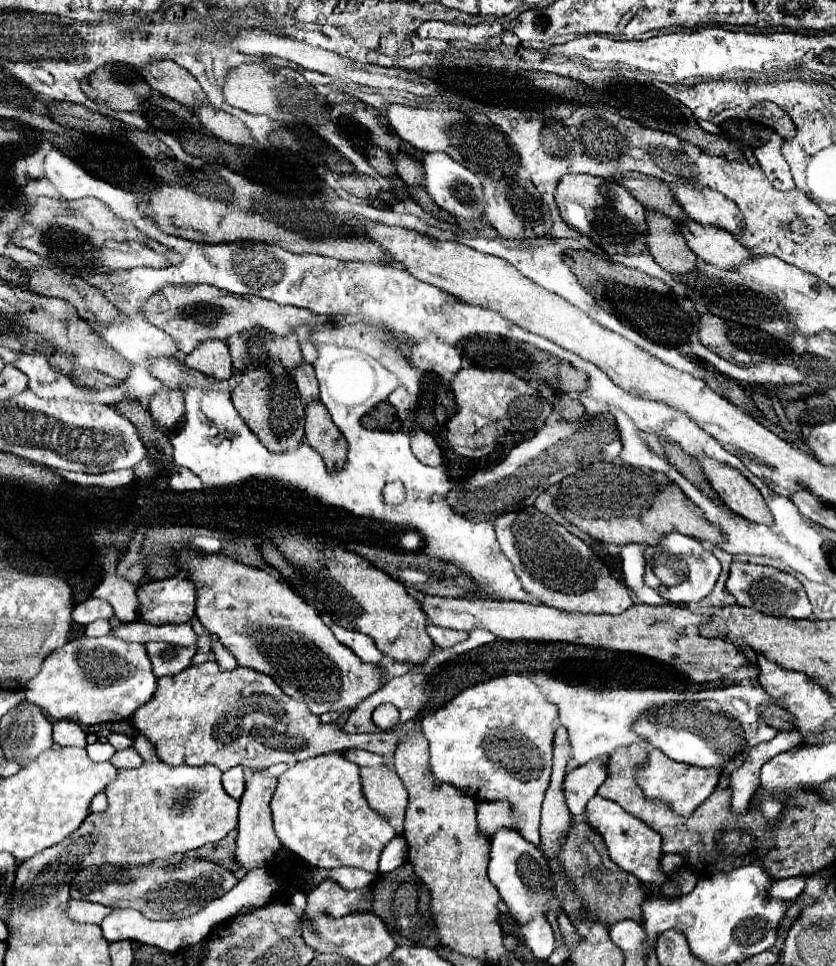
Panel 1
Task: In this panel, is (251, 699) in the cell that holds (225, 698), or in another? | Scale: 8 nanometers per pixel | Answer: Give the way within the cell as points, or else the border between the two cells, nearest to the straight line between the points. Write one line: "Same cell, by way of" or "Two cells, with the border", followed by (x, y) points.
Same cell, by way of (237, 705)

